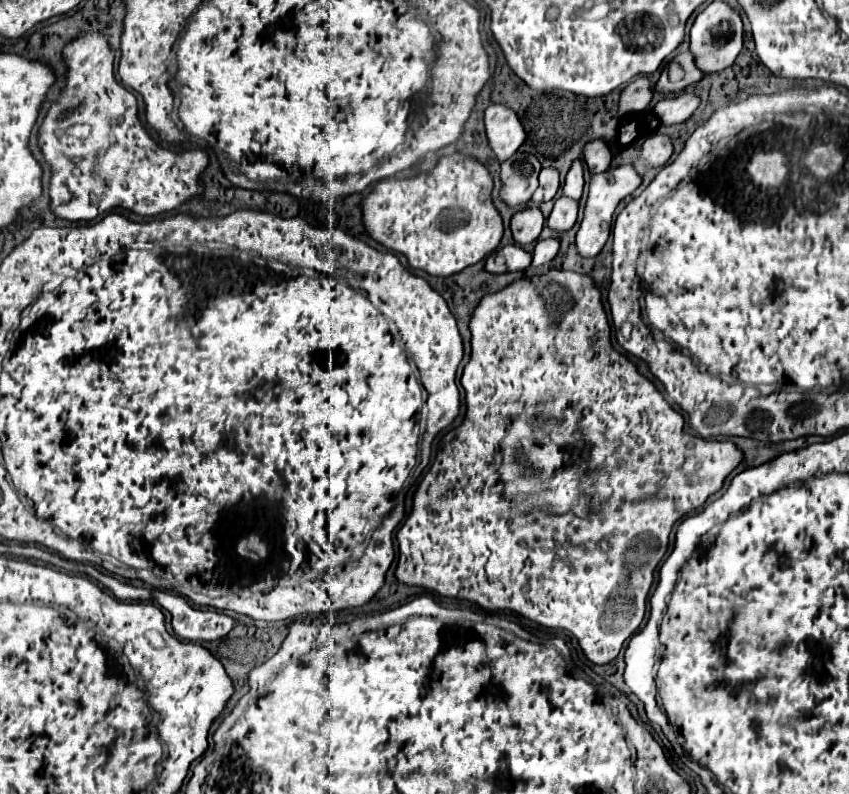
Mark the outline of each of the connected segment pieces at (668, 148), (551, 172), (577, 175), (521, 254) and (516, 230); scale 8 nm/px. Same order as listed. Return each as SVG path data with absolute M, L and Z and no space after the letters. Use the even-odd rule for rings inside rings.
M667 135L647 137L645 143L643 143L643 149L641 149L641 161L647 167L665 165L671 155L673 155L673 143Z
M545 167L539 173L539 187L533 195L533 203L543 203L553 199L557 189L559 189L559 171L555 167Z
M575 159L571 163L571 169L565 177L565 187L563 187L563 193L573 197L573 199L581 199L581 193L583 193L583 165L581 165L581 159Z
M507 245L503 249L497 249L487 257L485 269L489 273L507 273L507 271L521 271L531 265L531 253L517 247L517 245Z
M527 207L517 211L511 217L511 225L509 225L513 239L521 245L535 241L543 229L543 221L545 221L543 213L537 207Z

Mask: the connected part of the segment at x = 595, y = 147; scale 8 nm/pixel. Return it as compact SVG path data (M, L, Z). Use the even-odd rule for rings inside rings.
M595 139L595 141L587 141L583 147L583 159L589 167L589 171L595 173L603 173L605 169L609 169L611 163L611 151L605 139Z

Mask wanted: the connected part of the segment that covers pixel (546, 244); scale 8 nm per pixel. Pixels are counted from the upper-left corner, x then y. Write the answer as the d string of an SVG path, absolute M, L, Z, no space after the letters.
M551 237L551 239L543 239L543 241L537 241L535 245L535 251L533 251L533 265L543 265L543 263L549 263L559 251L559 239Z

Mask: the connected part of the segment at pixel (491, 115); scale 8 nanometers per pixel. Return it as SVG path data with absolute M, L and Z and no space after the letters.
M491 103L485 109L485 129L489 145L499 161L509 159L527 137L515 111L499 103Z

